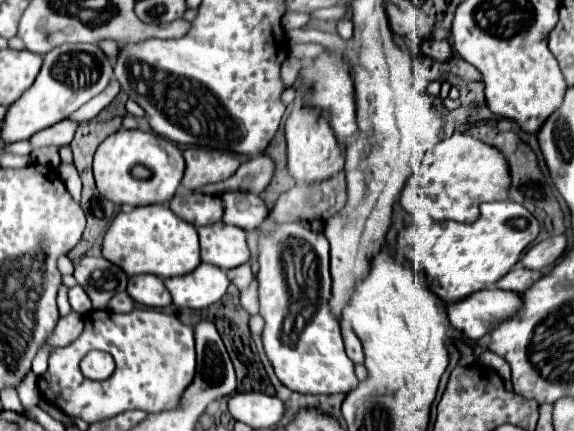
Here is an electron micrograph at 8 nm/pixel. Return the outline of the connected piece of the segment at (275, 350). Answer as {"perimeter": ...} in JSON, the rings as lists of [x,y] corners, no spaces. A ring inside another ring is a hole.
{"perimeter":[[[267,216],[259,228],[259,314],[265,318],[263,346],[281,384],[301,394],[349,394],[359,384],[353,362],[347,358],[337,316],[329,312],[331,276],[329,276],[329,242],[295,222],[275,222]]]}

